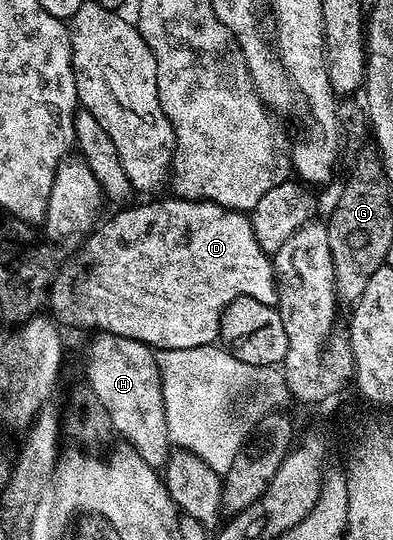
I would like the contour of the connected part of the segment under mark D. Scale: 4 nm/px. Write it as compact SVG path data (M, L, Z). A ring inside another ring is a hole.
M172 198L173 200L153 200L150 204L137 204L134 208L129 208L130 206L122 207L117 210L110 220L102 219L98 223L97 227L93 229L87 236L85 236L83 243L74 251L73 257L69 261L62 263L56 271L56 276L53 279L52 287L48 292L47 308L51 313L54 320L57 321L58 325L64 326L66 329L69 328L95 328L98 333L109 333L111 335L119 335L123 338L133 339L143 343L152 350L160 350L166 352L167 350L191 350L195 346L207 346L208 344L217 344L219 337L221 335L221 319L223 318L223 310L231 302L235 302L235 298L240 296L246 296L247 298L255 298L255 302L263 302L264 304L276 305L277 302L277 273L273 270L273 262L270 253L265 252L259 246L258 239L255 238L255 230L251 230L251 222L249 221L248 215L243 212L236 212L230 208L224 208L218 204L212 204L206 200L183 200L180 198Z

